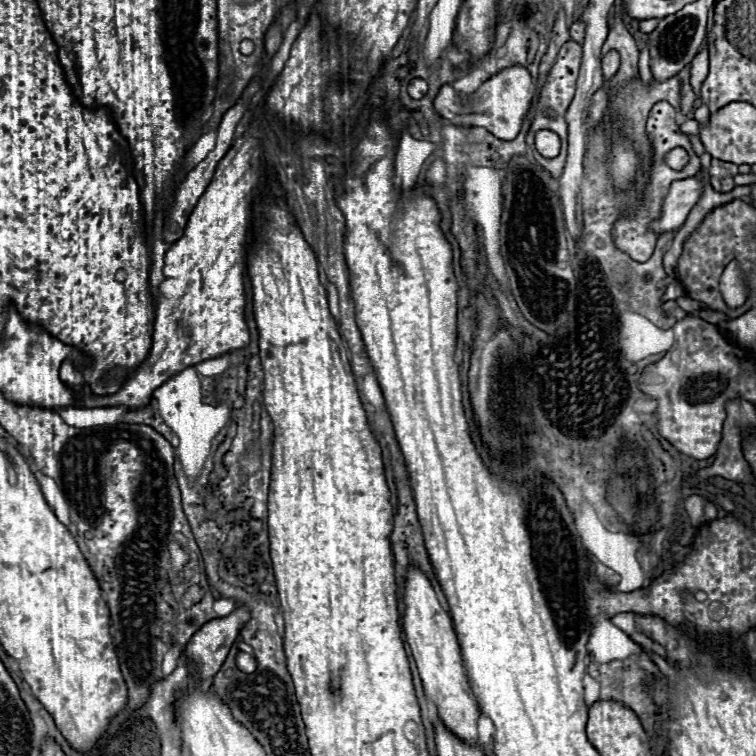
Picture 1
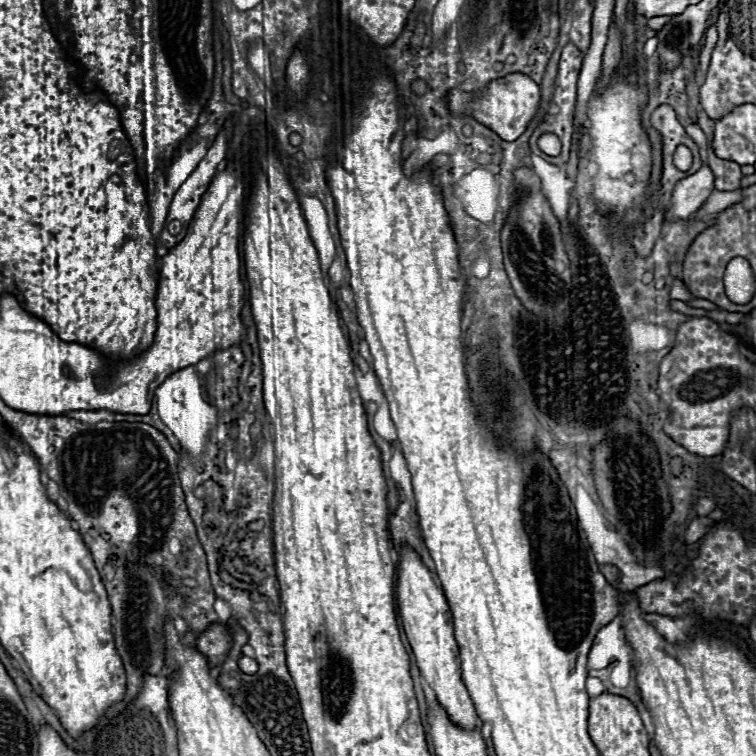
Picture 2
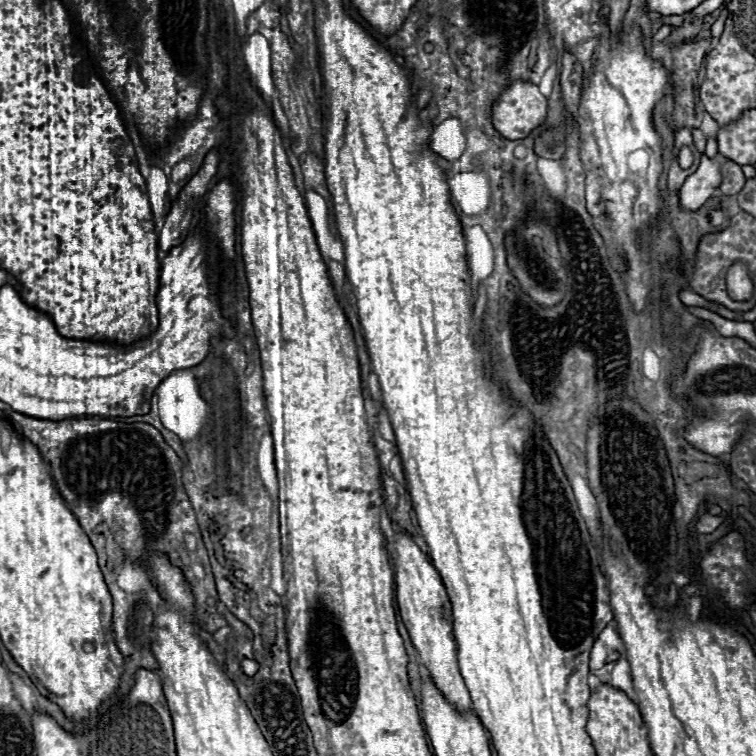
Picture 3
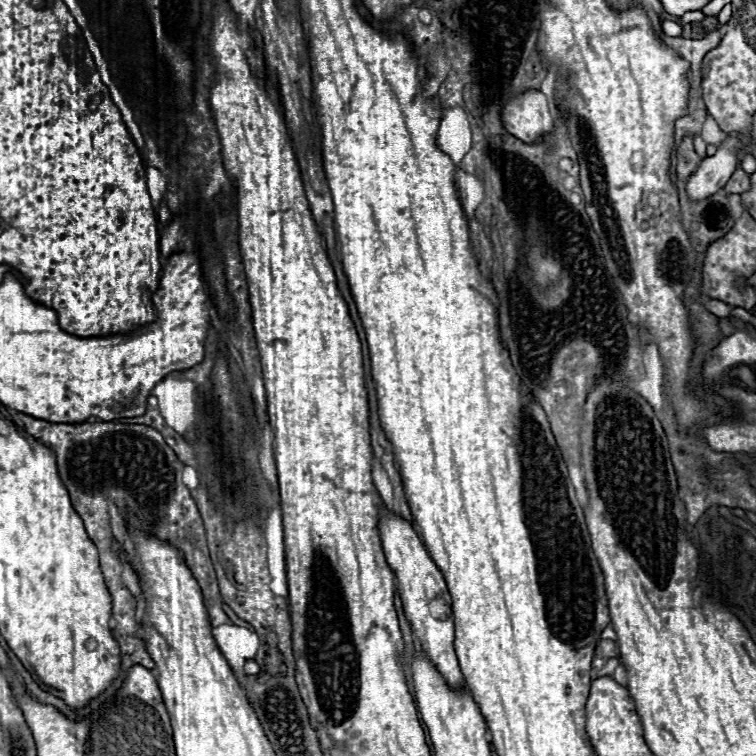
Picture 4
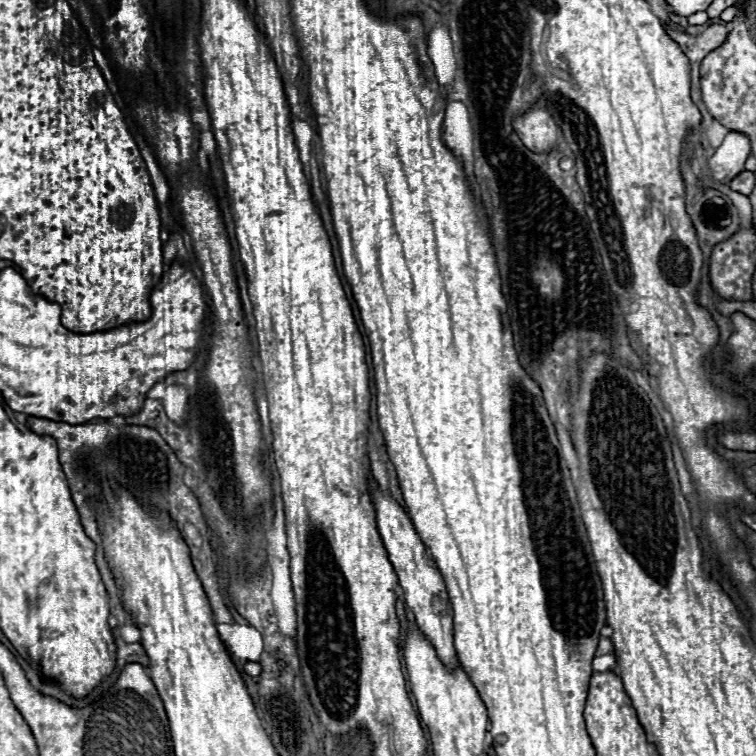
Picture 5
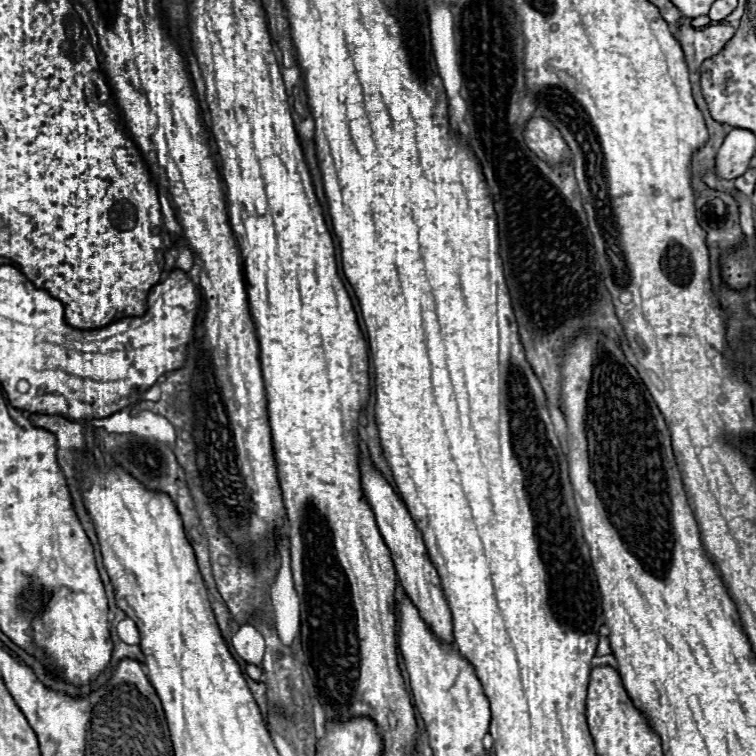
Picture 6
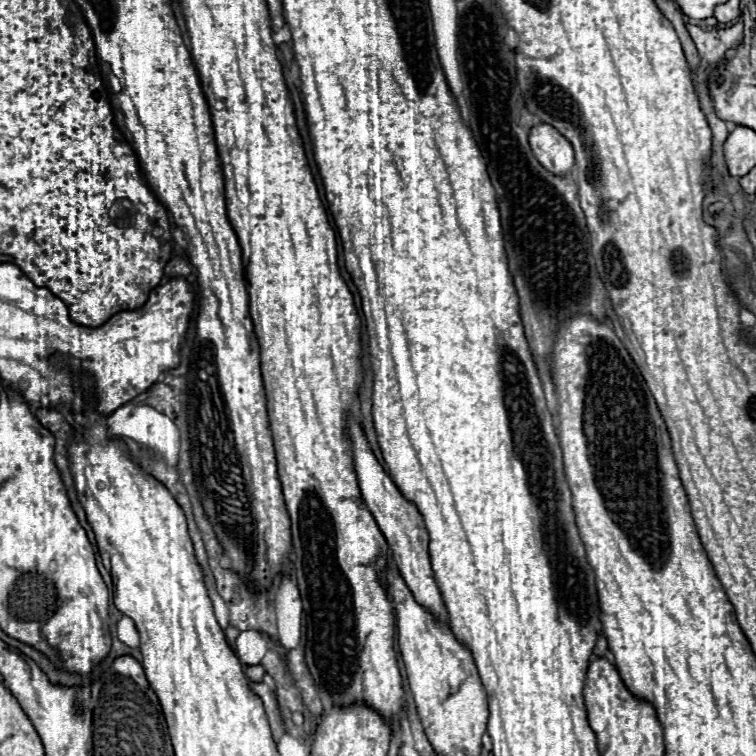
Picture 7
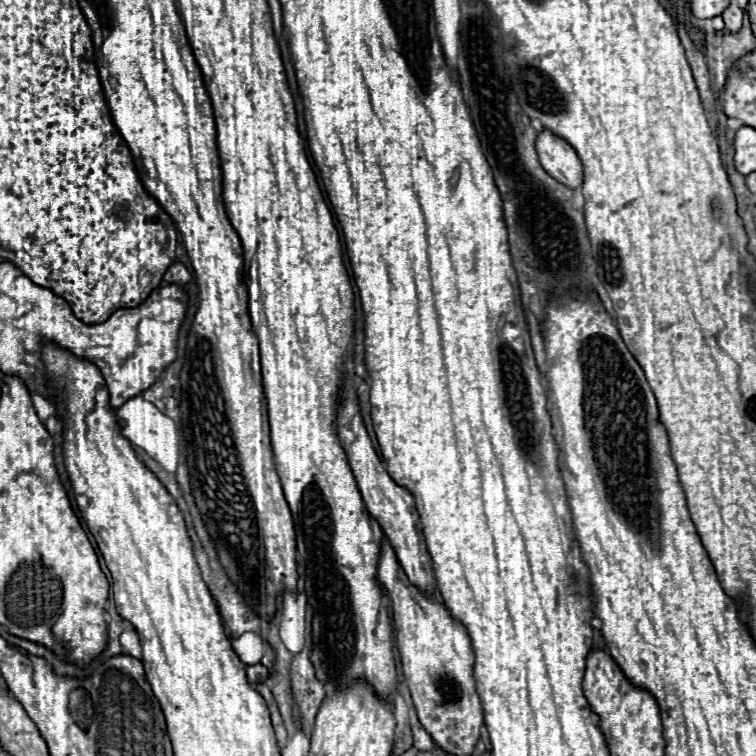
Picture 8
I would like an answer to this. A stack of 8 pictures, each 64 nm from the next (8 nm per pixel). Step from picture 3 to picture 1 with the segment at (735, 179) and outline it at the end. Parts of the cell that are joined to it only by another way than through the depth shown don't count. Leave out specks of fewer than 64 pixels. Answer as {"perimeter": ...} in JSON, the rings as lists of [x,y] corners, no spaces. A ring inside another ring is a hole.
{"perimeter":[[[712,158],[712,166],[708,168],[708,172],[710,172],[710,184],[716,192],[730,192],[734,188],[732,178],[738,174],[738,166],[732,162]]]}

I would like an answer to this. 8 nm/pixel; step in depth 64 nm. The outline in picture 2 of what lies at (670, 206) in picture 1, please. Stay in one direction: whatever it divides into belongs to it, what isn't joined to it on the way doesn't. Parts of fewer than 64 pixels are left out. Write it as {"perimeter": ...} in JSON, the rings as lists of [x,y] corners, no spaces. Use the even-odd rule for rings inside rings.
{"perimeter":[[[704,164],[696,174],[676,184],[668,218],[688,218],[706,202],[712,190],[714,190],[714,174],[710,166]]]}

